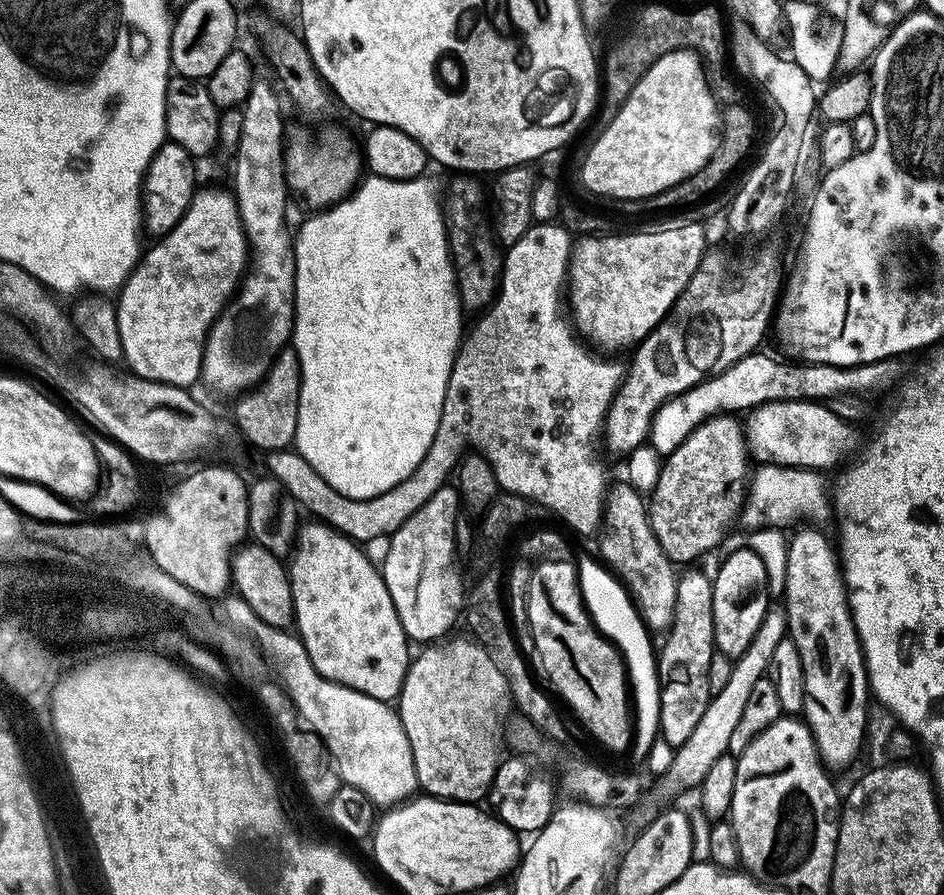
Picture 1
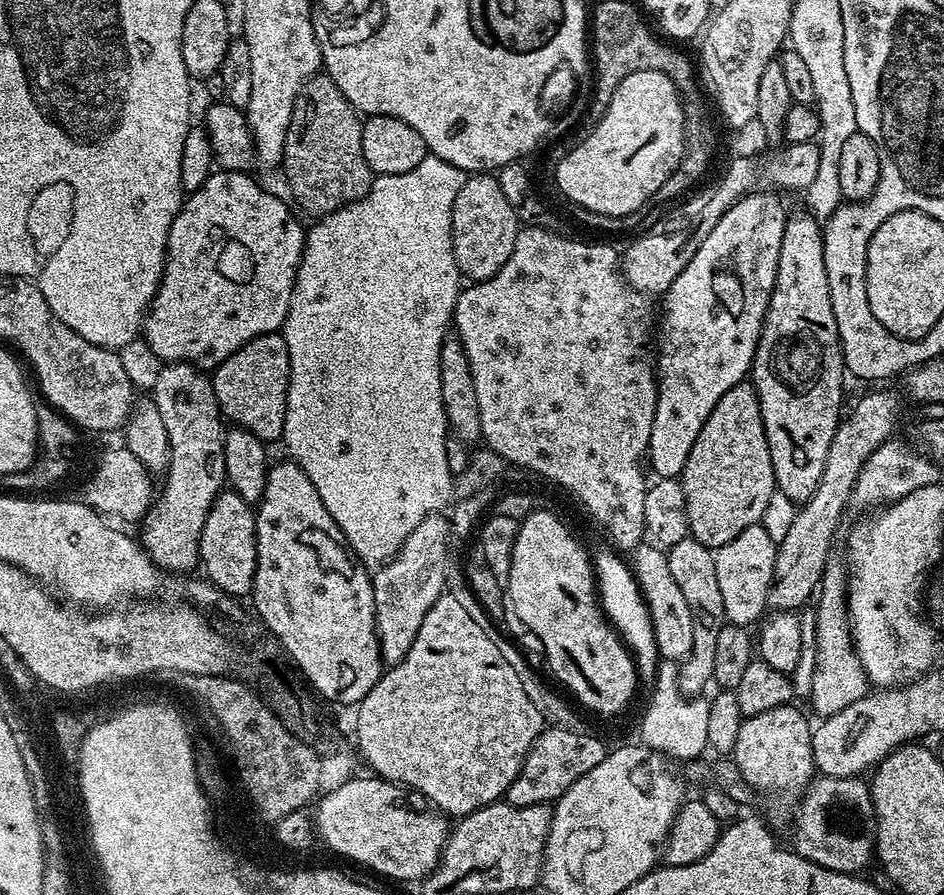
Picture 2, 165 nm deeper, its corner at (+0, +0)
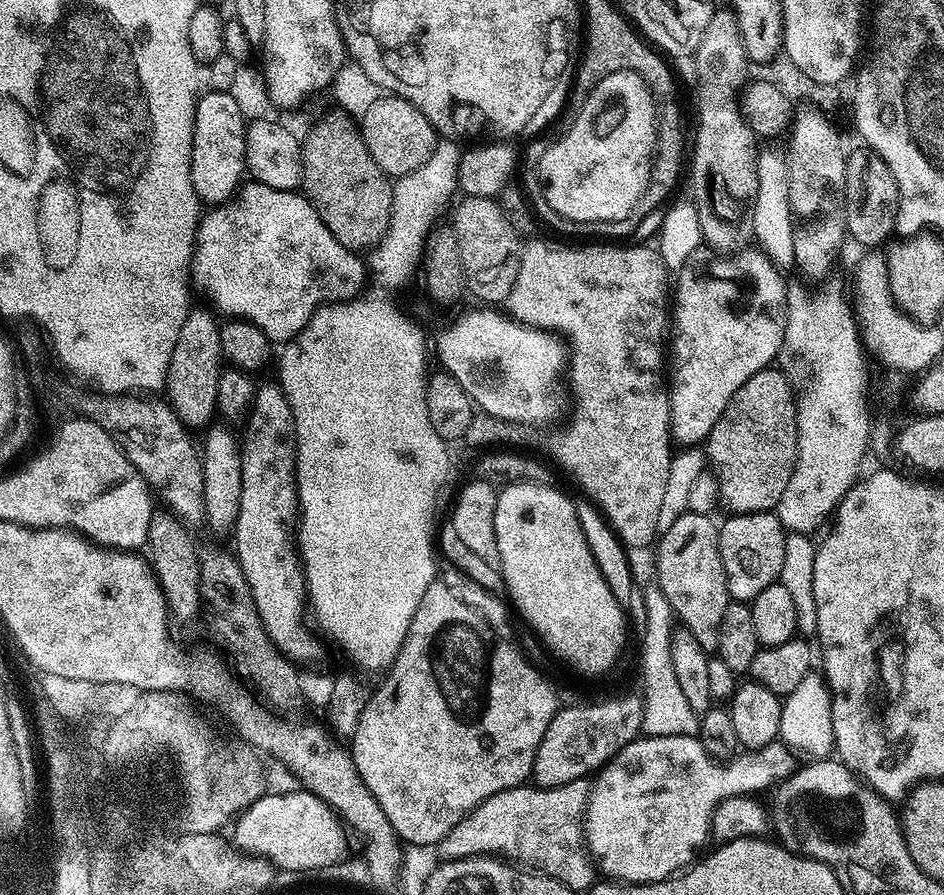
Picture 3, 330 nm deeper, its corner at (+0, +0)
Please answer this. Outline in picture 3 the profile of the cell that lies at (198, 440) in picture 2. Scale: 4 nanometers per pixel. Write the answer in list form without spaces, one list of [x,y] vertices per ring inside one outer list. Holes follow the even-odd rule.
[[[196,307],[189,311],[186,322],[182,322],[182,330],[178,330],[178,342],[174,342],[174,354],[170,354],[168,362],[166,400],[189,430],[207,429],[213,423],[212,416],[217,415],[218,378],[222,371],[220,324],[217,317],[208,312]]]

